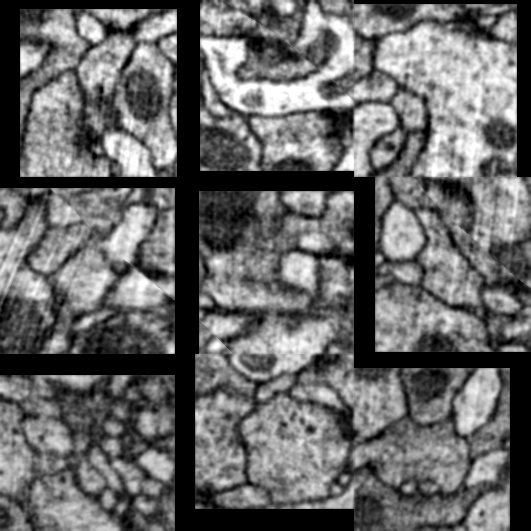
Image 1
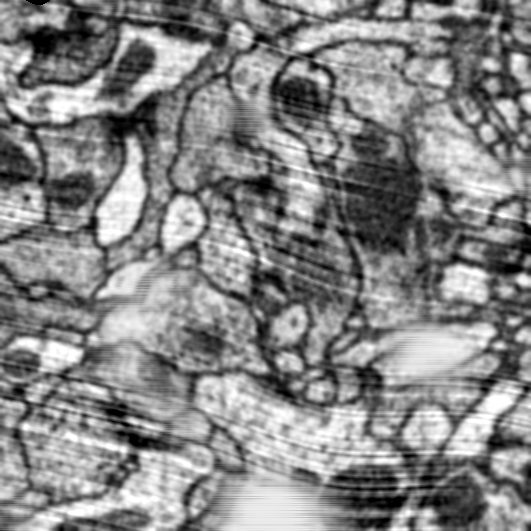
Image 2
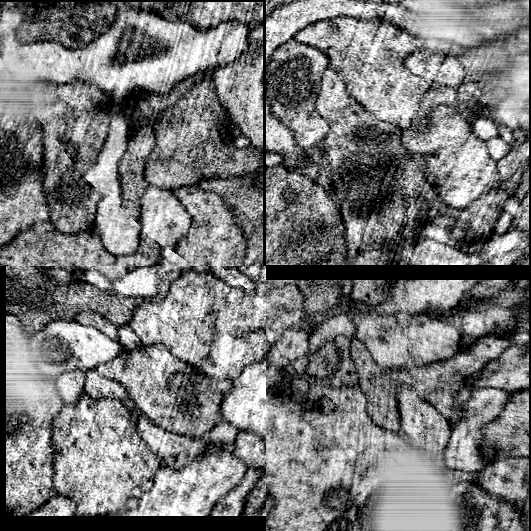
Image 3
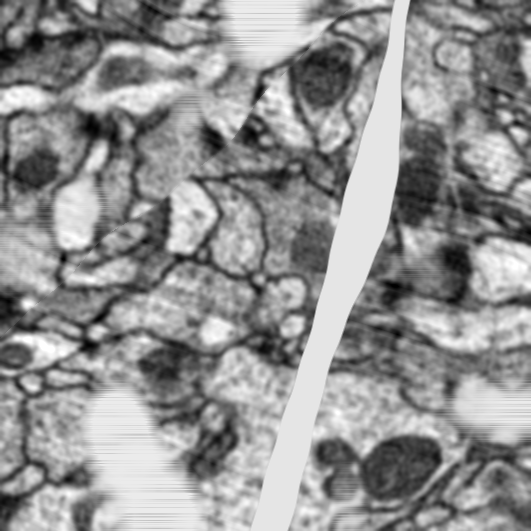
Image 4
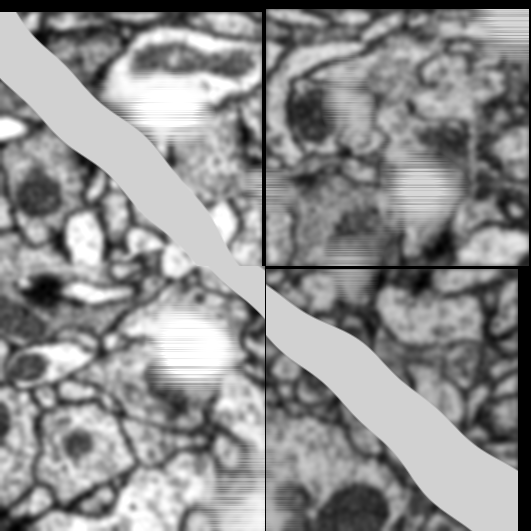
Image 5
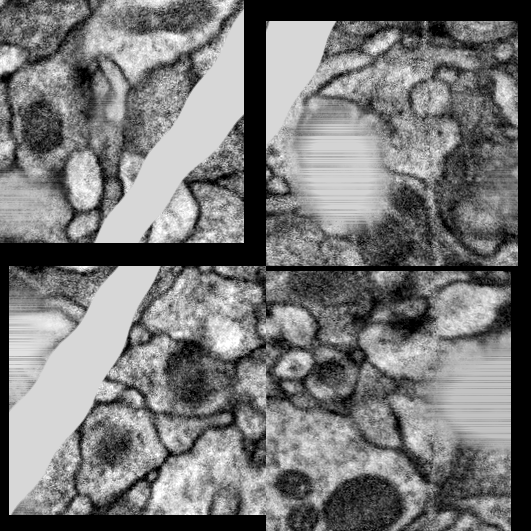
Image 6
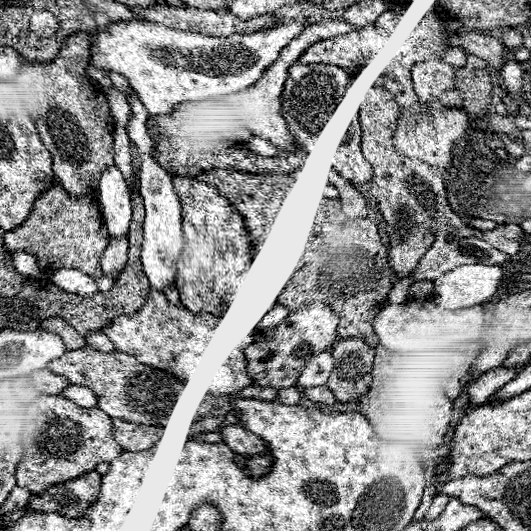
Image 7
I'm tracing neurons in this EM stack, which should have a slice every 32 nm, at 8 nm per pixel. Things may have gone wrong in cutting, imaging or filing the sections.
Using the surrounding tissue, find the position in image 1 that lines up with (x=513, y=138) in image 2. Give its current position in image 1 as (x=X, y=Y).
(x=132, y=500)

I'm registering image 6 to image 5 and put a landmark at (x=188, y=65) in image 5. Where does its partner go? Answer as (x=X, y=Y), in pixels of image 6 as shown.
(x=145, y=25)

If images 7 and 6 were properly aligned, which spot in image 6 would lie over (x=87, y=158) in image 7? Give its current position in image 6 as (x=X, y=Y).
(x=57, y=144)

